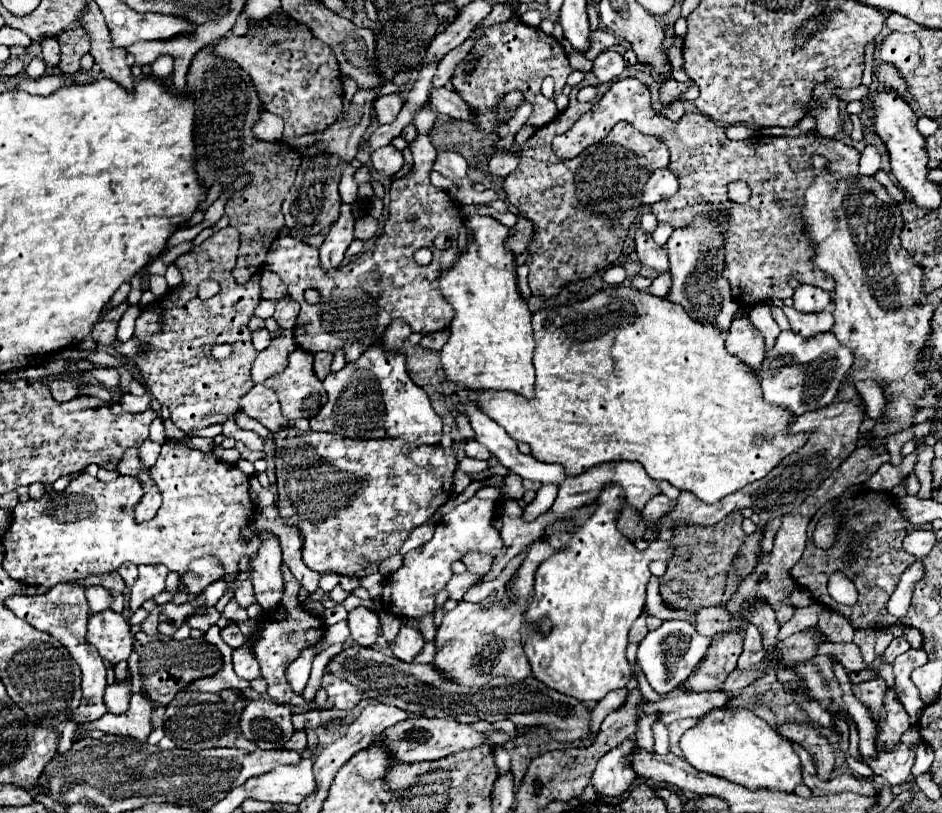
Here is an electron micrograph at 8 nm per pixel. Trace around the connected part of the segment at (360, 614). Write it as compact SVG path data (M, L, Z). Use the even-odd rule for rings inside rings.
M364 606L354 608L352 612L348 612L348 624L350 624L350 632L356 644L372 646L376 642L380 622L374 610L368 610Z

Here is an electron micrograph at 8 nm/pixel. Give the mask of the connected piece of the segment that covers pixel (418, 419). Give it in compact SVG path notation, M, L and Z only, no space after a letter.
M372 346L360 360L330 374L324 380L328 402L310 418L310 428L358 440L400 438L404 442L438 444L442 438L442 418L432 410L426 392L410 380L404 362L402 354L384 352L382 348Z

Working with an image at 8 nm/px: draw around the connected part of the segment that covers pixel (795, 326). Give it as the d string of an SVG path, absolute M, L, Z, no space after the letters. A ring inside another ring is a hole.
M786 308L788 320L790 320L790 328L792 332L800 334L802 338L812 338L816 334L822 332L830 332L834 318L830 312L818 312L818 314L804 314L804 312L796 312L794 308Z

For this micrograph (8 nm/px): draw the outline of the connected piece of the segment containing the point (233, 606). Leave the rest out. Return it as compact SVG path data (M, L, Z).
M230 602L230 604L224 608L224 616L228 616L228 620L240 620L240 622L248 620L246 610L244 610L244 608L238 608L236 602Z

